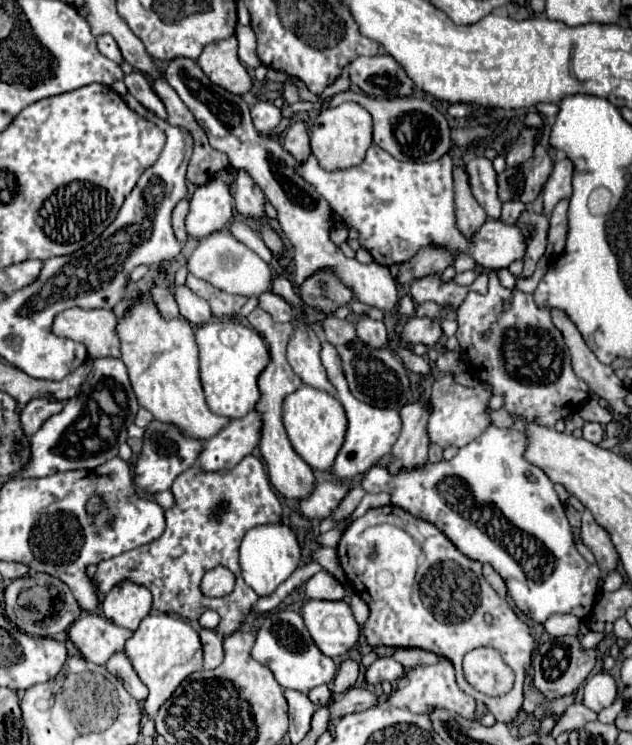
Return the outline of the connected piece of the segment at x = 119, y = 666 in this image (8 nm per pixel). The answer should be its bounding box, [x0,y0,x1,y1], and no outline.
[105,653,147,701]

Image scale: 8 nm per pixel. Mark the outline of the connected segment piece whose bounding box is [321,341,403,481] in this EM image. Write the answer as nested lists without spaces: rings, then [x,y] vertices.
[[[321,341],[321,363],[327,369],[327,375],[329,375],[331,383],[333,383],[333,387],[337,389],[335,397],[341,401],[341,405],[343,405],[343,409],[347,413],[347,419],[349,419],[345,443],[343,443],[343,447],[341,447],[337,459],[335,459],[335,465],[333,465],[333,473],[339,479],[345,481],[345,479],[351,479],[351,477],[355,477],[359,473],[365,473],[383,455],[387,455],[393,449],[393,443],[397,441],[403,425],[401,425],[401,417],[399,417],[397,411],[393,411],[389,407],[373,407],[373,405],[361,403],[357,397],[353,397],[353,393],[347,387],[345,375],[341,371],[341,361],[337,357],[337,351],[329,341]]]

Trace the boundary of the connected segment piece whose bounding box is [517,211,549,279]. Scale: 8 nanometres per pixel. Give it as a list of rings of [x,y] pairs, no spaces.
[[[525,211],[525,213],[519,217],[517,225],[521,227],[521,231],[525,233],[525,239],[527,239],[527,253],[525,253],[525,257],[523,257],[525,267],[523,267],[523,273],[521,273],[517,279],[525,279],[525,277],[531,277],[531,275],[533,275],[537,261],[539,261],[539,259],[543,257],[543,253],[545,253],[549,223],[547,223],[547,217],[545,217],[545,215],[537,215],[537,213]]]

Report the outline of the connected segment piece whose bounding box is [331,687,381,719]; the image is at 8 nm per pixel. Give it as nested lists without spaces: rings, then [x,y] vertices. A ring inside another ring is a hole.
[[[353,687],[349,691],[345,691],[341,697],[335,699],[333,709],[331,709],[331,717],[343,717],[349,713],[357,713],[357,711],[365,711],[369,707],[377,707],[377,703],[381,703],[381,697],[373,691],[367,689],[359,689]]]

